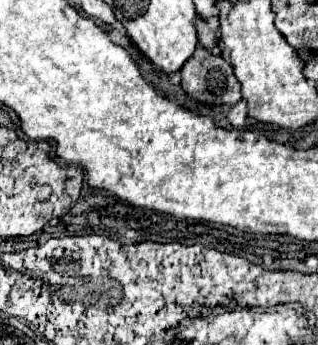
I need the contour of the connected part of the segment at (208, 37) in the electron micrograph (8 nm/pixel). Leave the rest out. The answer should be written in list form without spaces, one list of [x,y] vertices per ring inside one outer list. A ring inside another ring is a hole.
[[[196,20],[196,30],[198,30],[200,46],[206,48],[206,50],[210,50],[210,52],[216,52],[218,40],[216,40],[216,34],[208,28],[208,22],[206,20]]]

